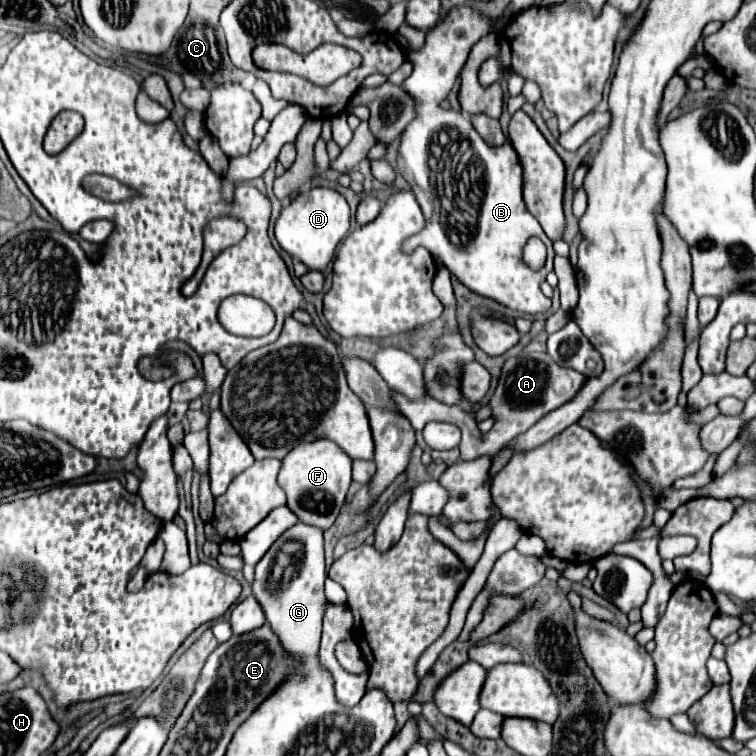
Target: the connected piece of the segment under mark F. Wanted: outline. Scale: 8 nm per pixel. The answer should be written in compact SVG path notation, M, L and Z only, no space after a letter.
M329 439L303 443L289 451L279 471L279 485L287 493L287 507L291 507L299 521L319 529L329 529L333 525L351 485L351 463L351 457Z

